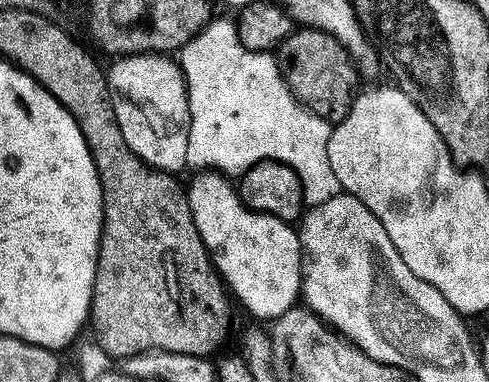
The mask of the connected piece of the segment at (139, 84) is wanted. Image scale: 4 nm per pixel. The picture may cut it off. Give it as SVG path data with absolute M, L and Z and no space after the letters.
M141 52L138 54L123 54L118 57L119 60L110 69L106 69L105 75L107 77L107 86L111 89L113 99L113 110L117 114L117 126L121 126L121 134L125 134L125 142L129 146L129 150L133 150L133 154L137 154L137 158L141 158L143 163L150 168L157 168L160 172L169 172L172 174L179 174L182 168L188 167L187 151L189 150L189 122L191 115L189 114L189 102L187 101L187 81L183 78L183 69L178 63L175 64L170 55L156 54L153 52Z

